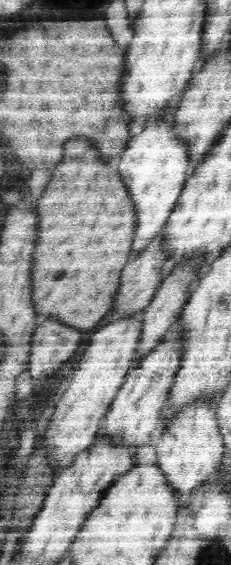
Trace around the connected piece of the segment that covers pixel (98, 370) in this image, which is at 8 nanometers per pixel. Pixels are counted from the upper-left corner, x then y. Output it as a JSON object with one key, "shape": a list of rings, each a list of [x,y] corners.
{"shape":[[[130,318],[130,320],[118,320],[116,324],[110,323],[110,326],[102,327],[102,330],[96,331],[96,334],[91,336],[85,353],[75,367],[67,391],[60,397],[60,400],[57,400],[53,413],[48,417],[48,424],[45,426],[47,431],[44,431],[43,434],[43,447],[47,448],[48,456],[55,460],[56,468],[61,471],[68,468],[73,460],[76,460],[76,454],[88,448],[92,444],[92,440],[96,438],[96,432],[101,427],[101,420],[111,407],[112,401],[125,381],[127,372],[131,370],[131,364],[134,363],[136,347],[138,347],[142,332],[142,320]]]}

